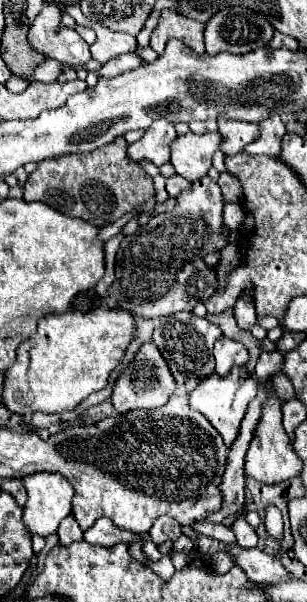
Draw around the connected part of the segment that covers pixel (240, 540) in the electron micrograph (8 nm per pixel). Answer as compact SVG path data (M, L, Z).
M248 510L242 512L236 518L236 522L232 524L232 530L236 534L236 544L238 546L242 546L242 548L254 548L258 544L258 538L256 538L256 532L252 530L252 526L246 522L246 514L248 514Z

